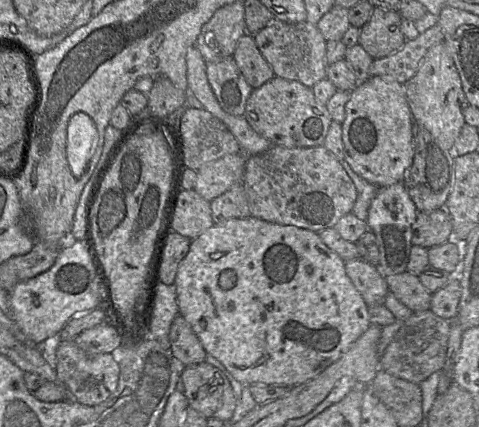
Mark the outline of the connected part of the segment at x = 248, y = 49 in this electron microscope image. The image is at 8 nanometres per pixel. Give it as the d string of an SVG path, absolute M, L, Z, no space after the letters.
M244 34L239 39L232 56L252 89L259 88L274 77L271 66L255 44L254 35Z

